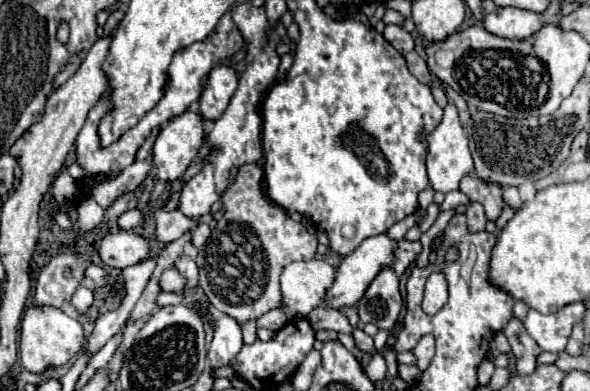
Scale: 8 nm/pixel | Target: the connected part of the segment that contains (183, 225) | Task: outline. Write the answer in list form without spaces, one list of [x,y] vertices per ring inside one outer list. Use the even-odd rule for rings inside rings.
[[[155,209],[153,215],[155,215],[155,223],[157,223],[155,241],[161,243],[161,245],[167,245],[167,243],[175,241],[177,237],[181,237],[183,233],[187,233],[195,227],[195,223],[179,211],[165,213],[161,209]]]

